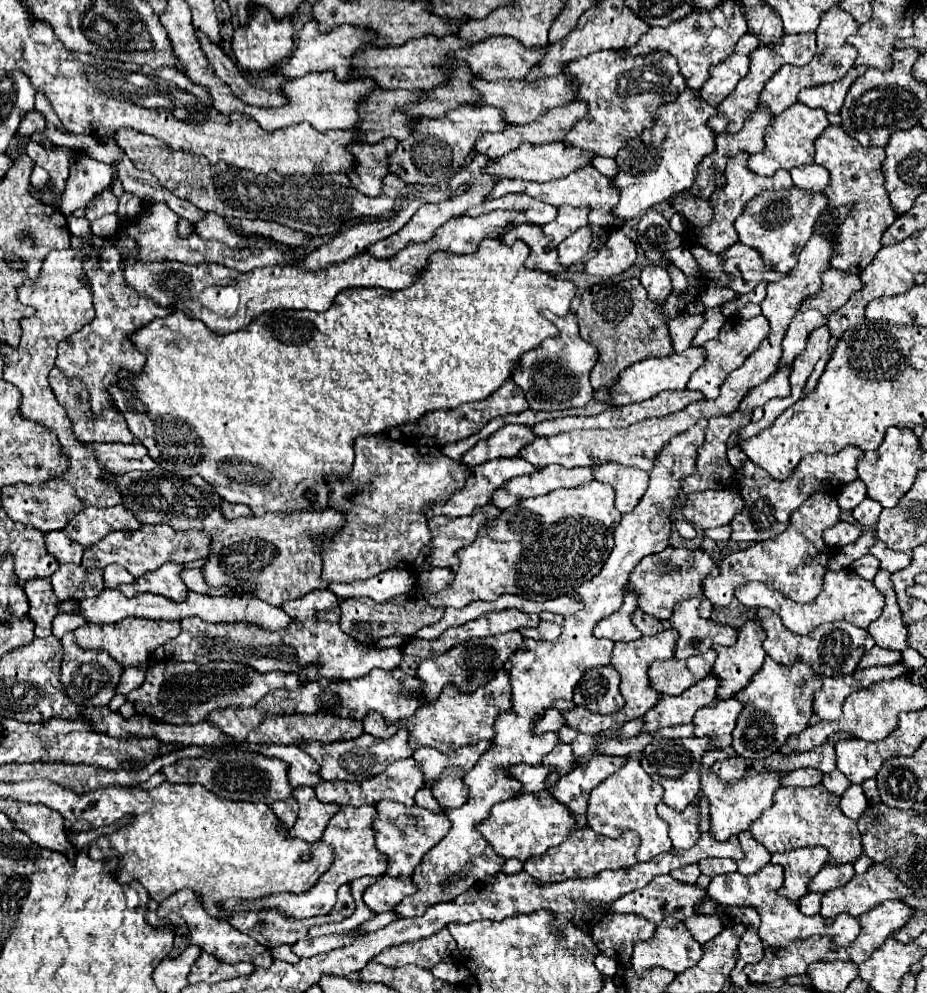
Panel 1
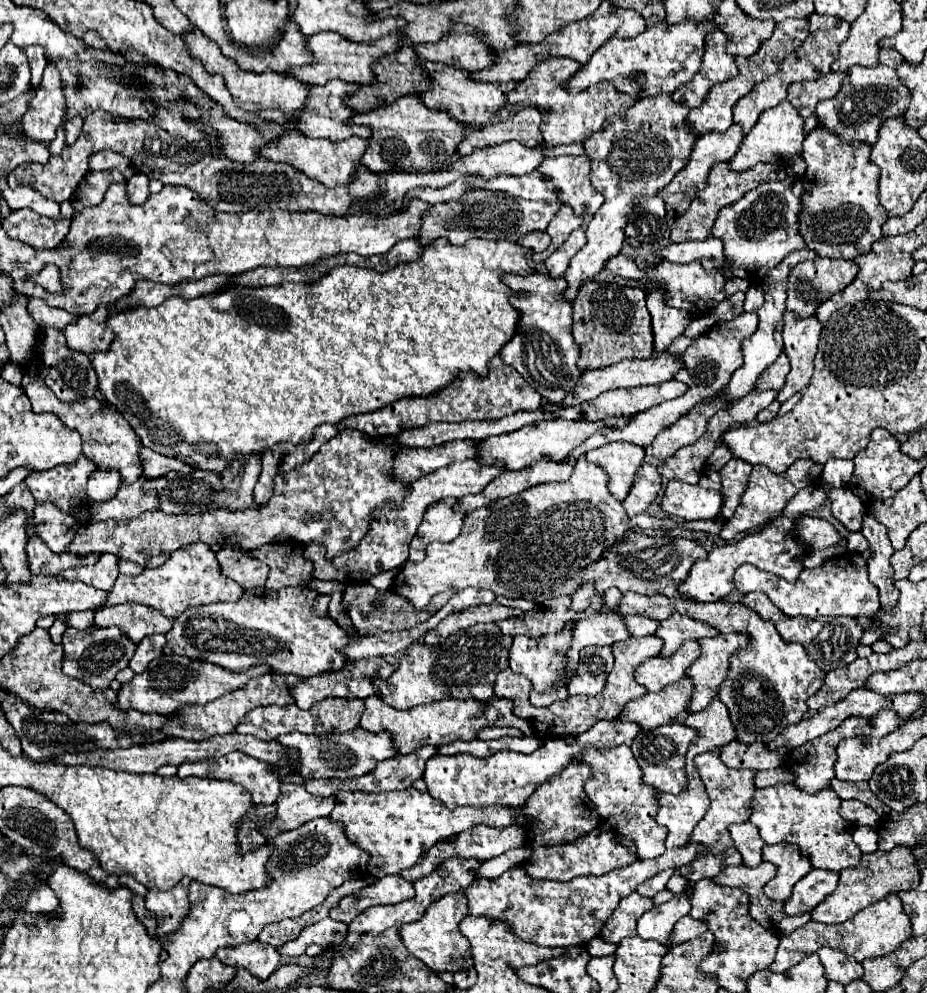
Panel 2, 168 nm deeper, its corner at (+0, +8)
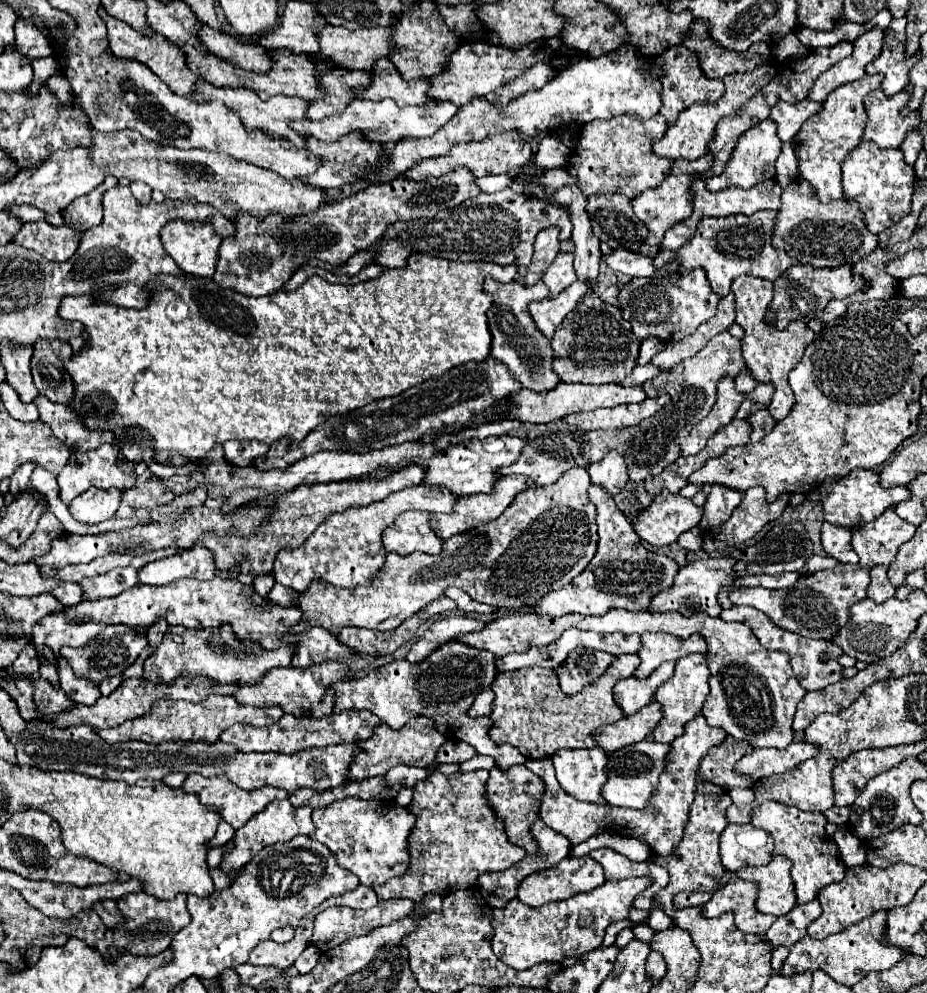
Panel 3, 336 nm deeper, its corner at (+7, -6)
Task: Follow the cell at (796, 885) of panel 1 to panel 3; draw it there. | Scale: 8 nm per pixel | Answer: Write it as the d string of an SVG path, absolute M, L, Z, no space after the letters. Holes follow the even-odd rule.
M774 856L766 866L742 868L736 872L740 880L754 882L758 886L756 908L766 914L784 916L790 908L796 906L796 894L790 876L792 862L786 856Z

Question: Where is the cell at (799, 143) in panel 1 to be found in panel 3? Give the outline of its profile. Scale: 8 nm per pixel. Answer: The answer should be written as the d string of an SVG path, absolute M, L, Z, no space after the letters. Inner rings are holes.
M770 120L760 122L758 126L754 126L750 132L746 132L738 140L738 144L736 144L736 148L734 148L734 152L730 156L730 162L726 164L724 172L720 176L708 178L706 180L706 188L710 192L718 192L718 190L724 190L724 188L730 188L730 186L750 188L750 186L754 186L754 184L758 184L762 180L774 178L774 162L776 162L776 158L780 154L780 148L782 148L782 142L776 136L774 122L770 122Z

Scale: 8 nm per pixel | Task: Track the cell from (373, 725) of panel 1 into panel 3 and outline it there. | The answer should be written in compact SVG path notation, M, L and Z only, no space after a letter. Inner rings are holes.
M412 718L402 730L390 730L390 726L382 726L382 730L378 730L378 734L374 734L374 738L368 738L366 742L358 742L360 752L352 760L346 780L362 782L372 776L382 778L382 776L386 776L386 772L390 768L394 768L398 764L426 768L428 764L434 762L436 752L444 742L446 742L446 736L440 734L438 730L434 730L434 722L430 722L426 718Z

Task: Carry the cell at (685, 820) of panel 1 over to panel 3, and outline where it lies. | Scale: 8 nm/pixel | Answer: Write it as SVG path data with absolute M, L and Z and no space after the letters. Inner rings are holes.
M696 716L694 720L690 720L684 726L684 734L670 744L670 752L666 756L666 770L660 774L658 788L652 792L652 798L648 802L650 808L646 806L642 810L610 808L610 806L606 808L606 806L598 806L598 804L580 802L580 800L572 798L570 794L566 794L558 786L550 758L544 758L538 762L526 762L526 768L530 772L534 772L544 782L540 818L554 832L564 834L572 844L580 844L598 832L610 832L610 834L636 838L636 840L648 844L654 854L670 854L682 838L682 826L686 824L688 810L690 810L690 804L692 804L694 792L696 792L696 778L698 778L700 760L702 760L702 756L708 754L708 750L712 746L722 744L724 738L726 738L726 732L722 732L714 726L708 726L704 716Z

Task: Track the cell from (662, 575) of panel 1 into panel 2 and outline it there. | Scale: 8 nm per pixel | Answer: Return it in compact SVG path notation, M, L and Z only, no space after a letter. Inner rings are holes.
M627 532L625 540L619 544L613 544L605 556L593 564L583 576L583 582L593 580L597 584L597 592L605 592L609 588L619 588L621 592L635 592L643 596L653 594L665 594L665 596L681 596L677 592L677 586L685 582L689 576L691 566L697 560L707 558L707 552L701 544L687 538L655 538L645 536L641 532Z

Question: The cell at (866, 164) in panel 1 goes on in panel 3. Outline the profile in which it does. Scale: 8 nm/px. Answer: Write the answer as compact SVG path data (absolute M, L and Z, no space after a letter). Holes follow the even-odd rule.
M794 180L782 192L782 208L778 210L772 246L784 250L788 256L796 258L802 264L810 264L814 268L836 268L844 264L856 264L860 258L870 254L878 246L876 234L862 226L862 214L850 206L846 200L818 204L816 212L810 208L812 204L806 202L810 196L806 192L814 192L812 186L806 186L802 180Z

